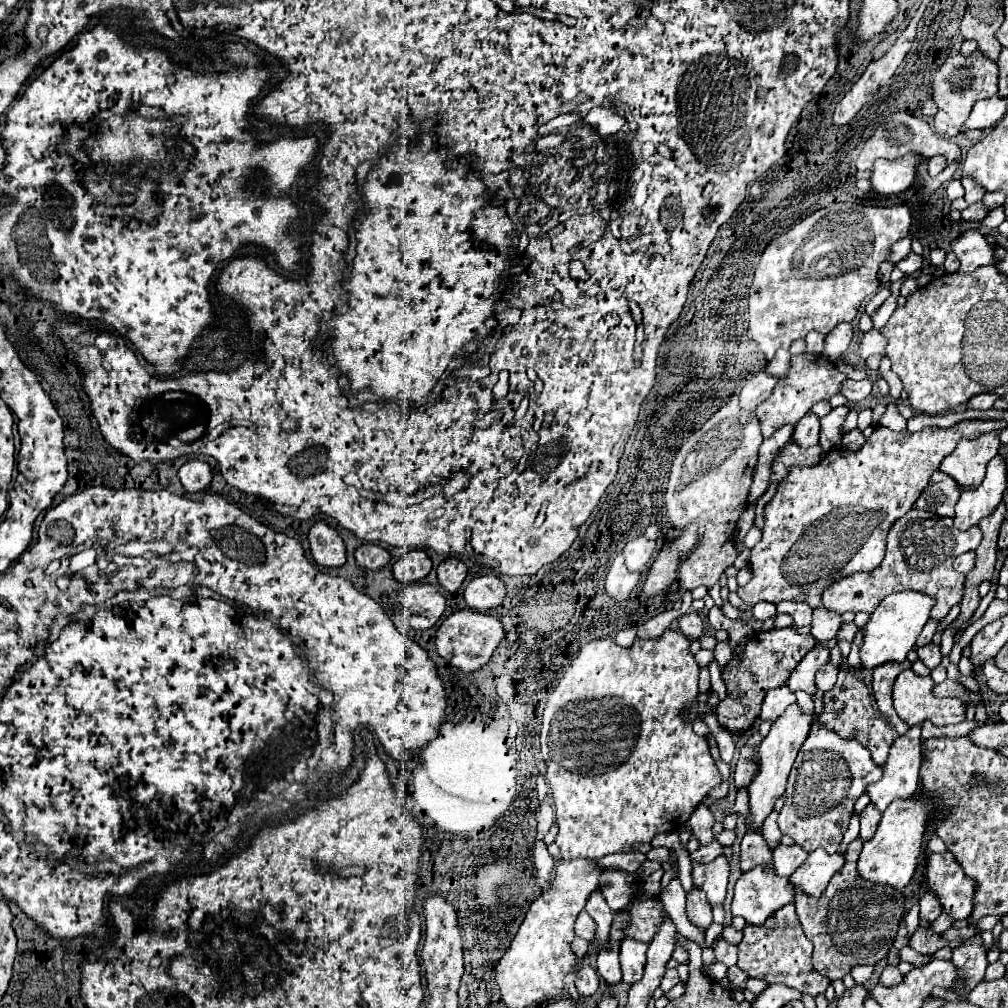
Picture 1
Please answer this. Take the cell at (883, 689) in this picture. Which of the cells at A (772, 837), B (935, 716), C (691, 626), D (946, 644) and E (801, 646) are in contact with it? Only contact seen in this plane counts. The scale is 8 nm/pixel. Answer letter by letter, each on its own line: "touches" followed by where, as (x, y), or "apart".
A: apart
B: touches (892, 699)
C: apart
D: apart
E: apart

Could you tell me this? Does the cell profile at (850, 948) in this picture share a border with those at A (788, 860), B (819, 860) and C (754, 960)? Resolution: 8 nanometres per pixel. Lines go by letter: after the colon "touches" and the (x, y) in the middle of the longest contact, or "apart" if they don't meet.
A: apart
B: touches (827, 884)
C: touches (812, 944)

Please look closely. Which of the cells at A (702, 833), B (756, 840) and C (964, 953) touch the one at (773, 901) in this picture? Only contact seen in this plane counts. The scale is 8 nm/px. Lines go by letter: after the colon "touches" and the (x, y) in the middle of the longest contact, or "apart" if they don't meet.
A: apart
B: touches (757, 866)
C: apart

